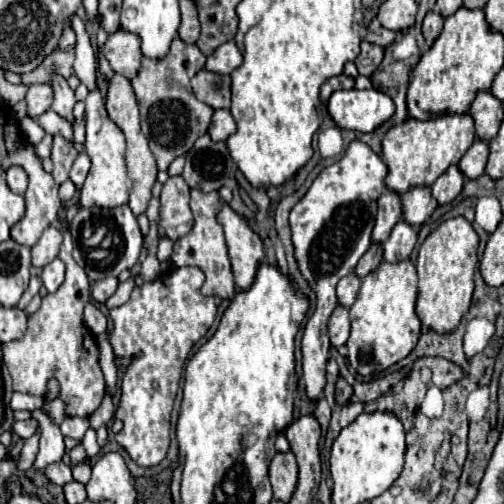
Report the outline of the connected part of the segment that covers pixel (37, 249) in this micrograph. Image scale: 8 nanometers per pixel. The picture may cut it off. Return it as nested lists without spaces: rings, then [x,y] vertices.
[[[48,227],[38,243],[32,247],[32,265],[34,267],[44,267],[50,261],[58,257],[58,249],[62,245],[62,233],[56,227]]]

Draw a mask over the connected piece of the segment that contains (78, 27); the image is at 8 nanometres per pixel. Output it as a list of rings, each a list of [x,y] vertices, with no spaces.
[[[72,17],[72,29],[78,37],[76,43],[76,59],[74,59],[74,73],[78,75],[78,79],[88,87],[88,91],[96,91],[96,71],[98,71],[98,59],[96,53],[92,49],[86,25],[82,17]]]

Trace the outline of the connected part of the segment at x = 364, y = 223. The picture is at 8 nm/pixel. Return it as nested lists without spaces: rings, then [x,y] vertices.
[[[352,141],[340,161],[322,169],[314,179],[308,193],[290,211],[290,231],[294,257],[302,277],[308,281],[316,295],[314,315],[308,319],[302,335],[302,369],[306,381],[306,393],[310,399],[318,399],[326,385],[328,363],[328,319],[336,309],[336,285],[342,277],[354,271],[360,257],[372,245],[372,229],[376,221],[376,201],[382,195],[384,177],[388,169],[384,161],[362,141]]]

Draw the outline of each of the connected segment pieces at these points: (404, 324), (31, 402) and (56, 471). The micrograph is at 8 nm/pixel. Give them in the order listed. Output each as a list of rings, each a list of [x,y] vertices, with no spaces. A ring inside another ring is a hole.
[[[382,261],[378,269],[374,269],[372,273],[368,273],[368,277],[362,279],[362,287],[358,291],[358,299],[356,303],[350,307],[350,321],[352,321],[352,333],[350,339],[346,343],[348,347],[348,361],[350,367],[360,375],[360,377],[372,377],[384,369],[388,369],[390,365],[402,361],[414,347],[416,341],[420,337],[420,321],[414,313],[416,307],[416,267],[412,261],[402,261],[402,263],[386,263]]]
[[[14,393],[12,397],[12,409],[40,409],[44,403],[42,397],[32,397],[26,393]]]
[[[56,463],[56,465],[50,465],[50,467],[46,469],[46,477],[48,477],[52,483],[60,485],[60,487],[64,487],[66,483],[72,483],[72,481],[74,481],[70,465],[64,465],[64,463]]]

